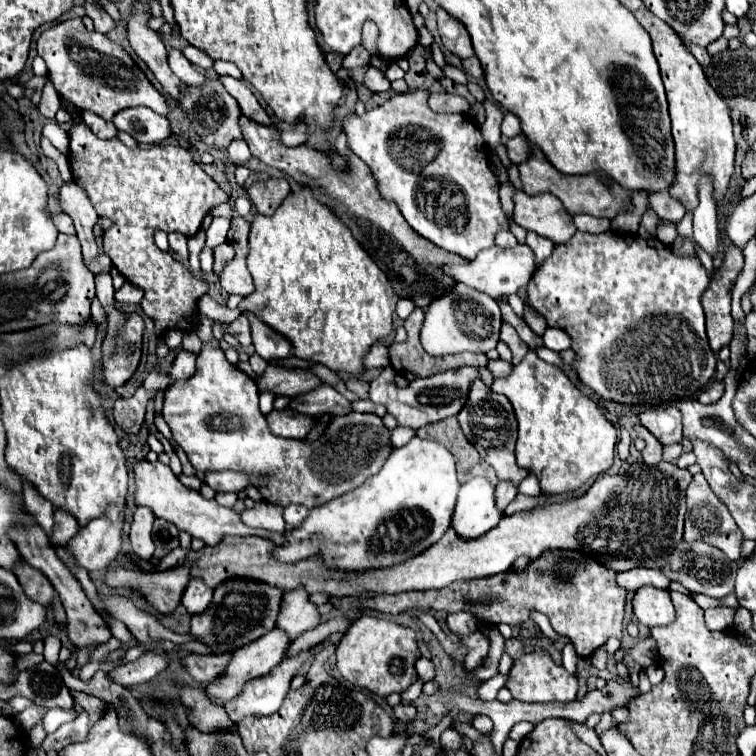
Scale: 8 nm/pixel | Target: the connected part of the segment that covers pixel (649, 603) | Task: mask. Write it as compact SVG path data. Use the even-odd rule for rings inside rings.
M643 586L633 596L633 612L637 620L647 626L667 626L675 620L673 602L669 590L659 590L655 586Z

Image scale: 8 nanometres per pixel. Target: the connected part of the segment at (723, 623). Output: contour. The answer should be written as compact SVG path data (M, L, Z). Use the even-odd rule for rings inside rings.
M715 606L705 610L705 624L709 630L725 630L733 626L733 616L735 610L727 606Z

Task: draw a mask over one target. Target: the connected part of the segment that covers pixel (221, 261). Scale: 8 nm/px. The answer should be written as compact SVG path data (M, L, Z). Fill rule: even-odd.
M227 242L215 246L215 248L213 248L213 258L215 258L213 270L215 270L215 274L219 274L219 272L223 270L223 266L233 260L233 246L227 244Z

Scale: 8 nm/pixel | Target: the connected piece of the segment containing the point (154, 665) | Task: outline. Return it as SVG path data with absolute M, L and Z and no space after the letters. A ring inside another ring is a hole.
M145 652L141 658L137 658L135 662L123 664L115 670L109 672L109 678L113 682L119 682L121 686L133 686L133 684L145 684L149 680L153 680L157 674L161 674L169 664L169 656L157 656L151 652Z

